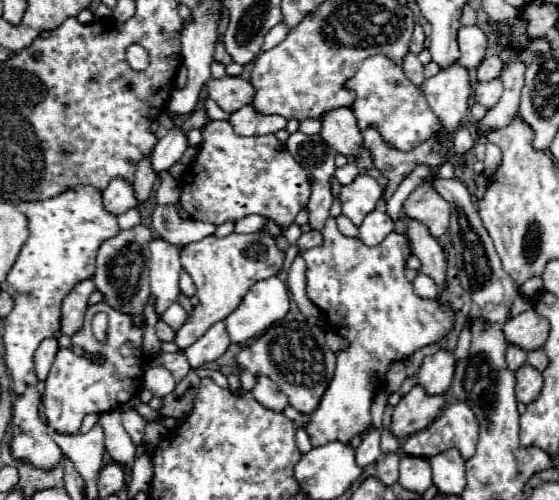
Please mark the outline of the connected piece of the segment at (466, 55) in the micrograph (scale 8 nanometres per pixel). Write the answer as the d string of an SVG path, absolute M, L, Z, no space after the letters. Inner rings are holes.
M471 25L471 27L461 27L459 29L459 49L461 49L461 57L459 63L465 65L467 69L475 69L481 65L485 51L487 51L487 35Z

